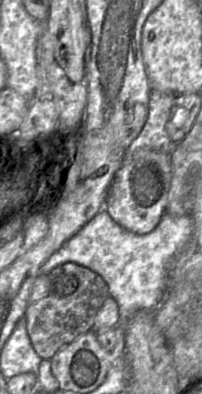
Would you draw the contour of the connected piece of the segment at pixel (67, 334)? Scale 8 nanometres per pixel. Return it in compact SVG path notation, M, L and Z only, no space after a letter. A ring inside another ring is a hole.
M68 262L54 268L48 274L40 274L32 287L24 318L29 338L35 352L42 358L51 360L58 350L72 343L79 336L91 331L97 312L110 296L104 279L89 268Z

